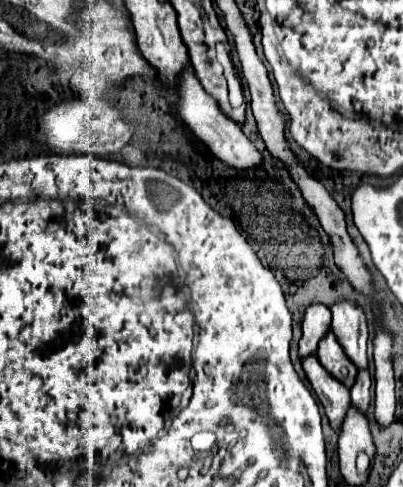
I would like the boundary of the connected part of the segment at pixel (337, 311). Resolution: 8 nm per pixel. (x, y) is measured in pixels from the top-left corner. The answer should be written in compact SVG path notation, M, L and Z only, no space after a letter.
M348 301L336 303L332 307L332 331L348 355L348 359L358 367L368 367L368 355L366 355L366 343L368 343L368 327L366 327L366 315L362 307L354 307Z

